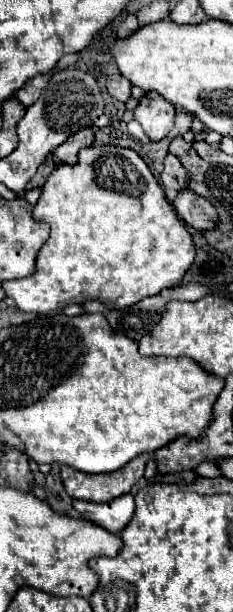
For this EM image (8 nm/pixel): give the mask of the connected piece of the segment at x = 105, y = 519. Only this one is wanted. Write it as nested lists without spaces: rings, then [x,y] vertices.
[[[124,495],[108,505],[96,505],[90,501],[72,501],[72,507],[88,521],[104,527],[110,533],[118,533],[128,525],[134,513],[134,497]]]

